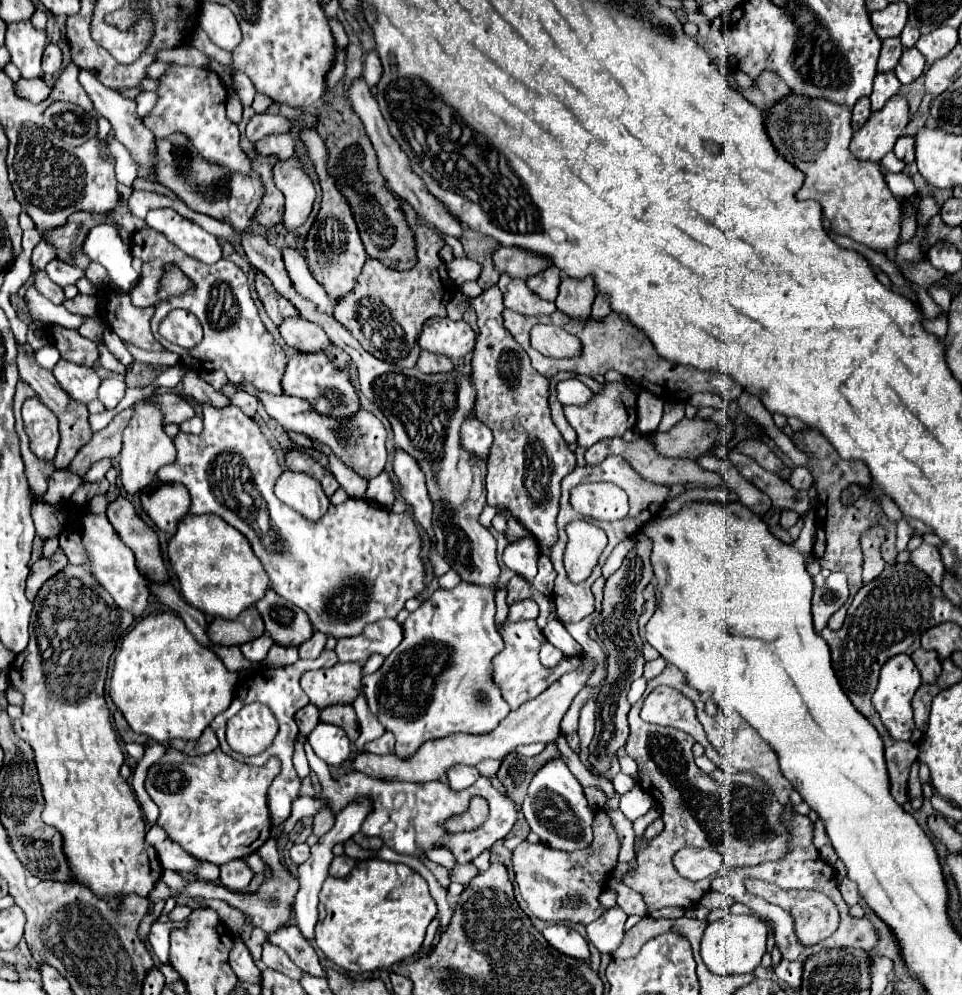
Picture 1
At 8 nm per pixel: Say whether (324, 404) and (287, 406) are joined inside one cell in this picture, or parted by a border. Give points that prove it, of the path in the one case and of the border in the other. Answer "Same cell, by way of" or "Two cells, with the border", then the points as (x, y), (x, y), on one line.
Two cells, with the border (284, 393), (306, 400), (315, 409), (315, 412), (318, 412), (321, 416), (335, 417), (340, 422), (354, 419), (355, 414), (362, 409)

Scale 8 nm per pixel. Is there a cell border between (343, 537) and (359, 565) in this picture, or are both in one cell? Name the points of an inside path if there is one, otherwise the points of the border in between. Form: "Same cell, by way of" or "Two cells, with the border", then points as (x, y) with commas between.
Same cell, by way of (345, 551)

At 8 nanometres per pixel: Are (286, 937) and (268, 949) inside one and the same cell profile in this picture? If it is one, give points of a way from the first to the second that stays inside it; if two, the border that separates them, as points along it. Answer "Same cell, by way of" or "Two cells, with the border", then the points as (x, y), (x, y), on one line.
Two cells, with the border (268, 941), (271, 942), (271, 944), (274, 944), (275, 946), (281, 948), (281, 950), (284, 950), (289, 955), (289, 958), (304, 973)

